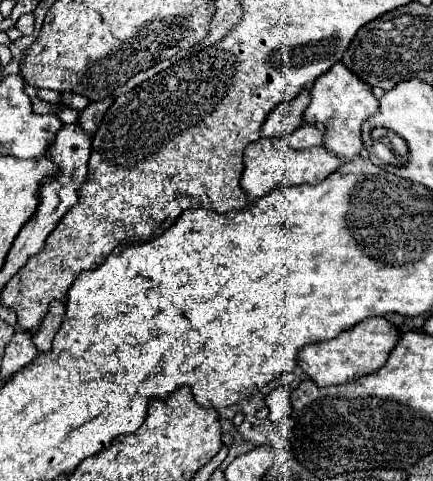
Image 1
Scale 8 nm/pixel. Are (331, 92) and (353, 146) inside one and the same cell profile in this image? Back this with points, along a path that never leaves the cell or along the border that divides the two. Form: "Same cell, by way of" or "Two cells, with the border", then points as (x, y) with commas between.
Same cell, by way of (341, 120)

